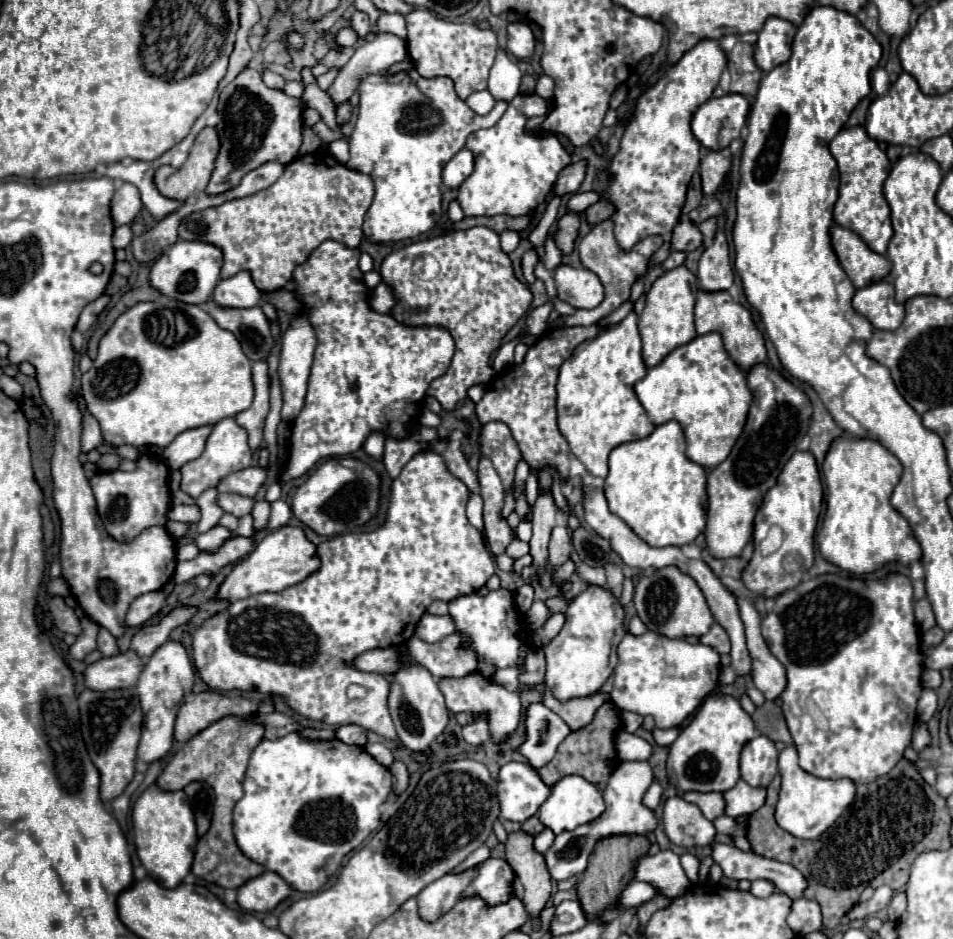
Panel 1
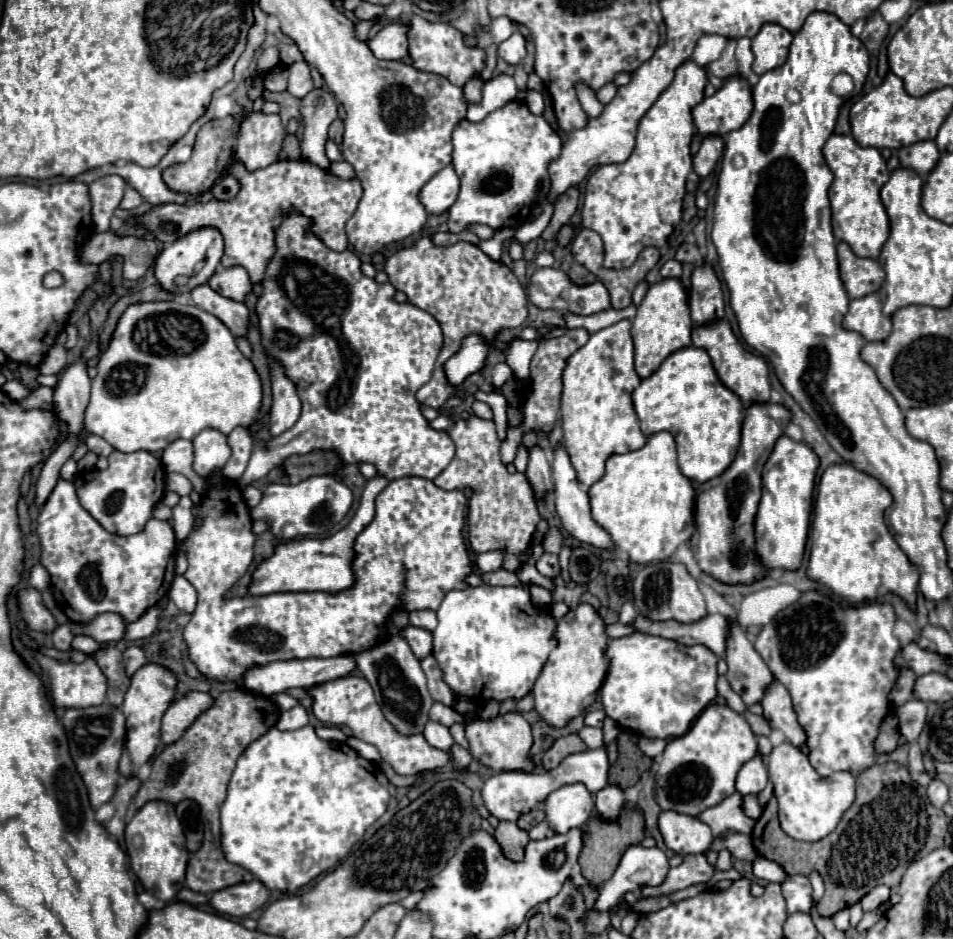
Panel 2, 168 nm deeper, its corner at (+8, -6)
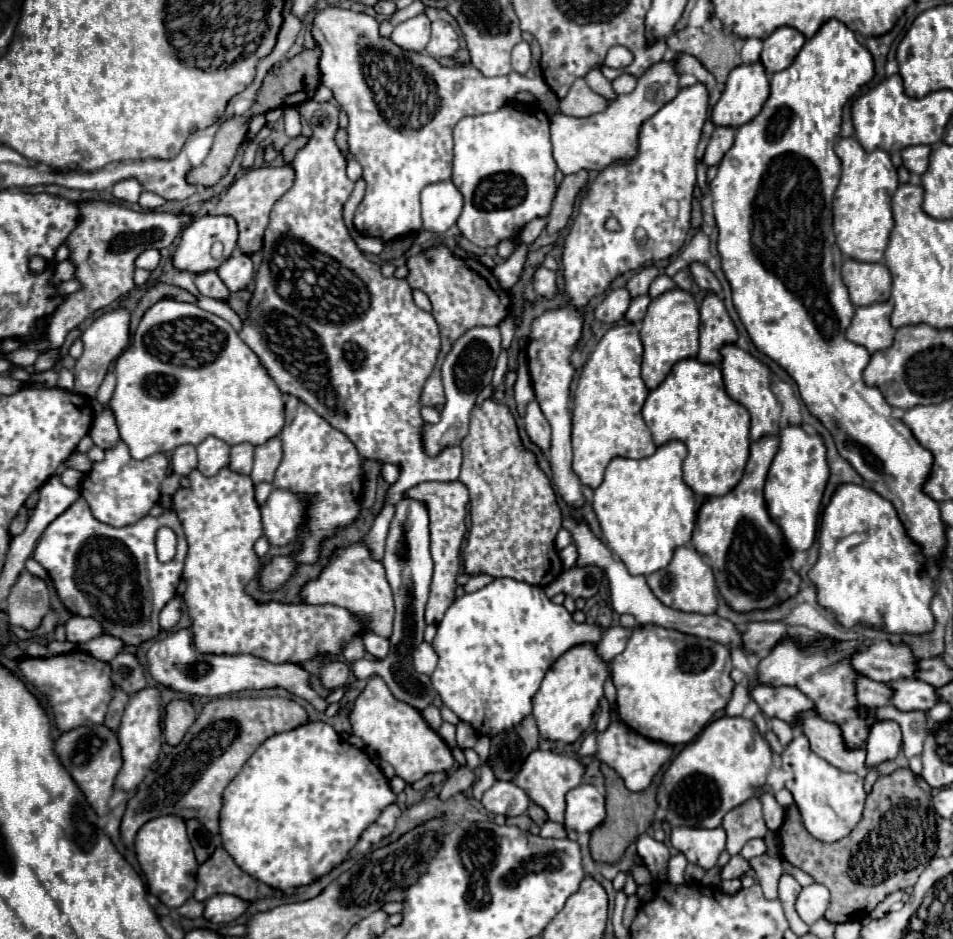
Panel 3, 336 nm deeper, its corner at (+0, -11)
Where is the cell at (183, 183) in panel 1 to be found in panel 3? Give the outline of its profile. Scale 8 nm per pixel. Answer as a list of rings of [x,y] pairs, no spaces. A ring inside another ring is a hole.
[[[251,114],[233,116],[221,124],[219,132],[215,134],[213,148],[211,148],[209,156],[205,158],[205,162],[187,174],[187,180],[191,184],[215,186],[225,176],[225,170],[229,170],[229,166],[247,134],[249,118],[251,118]]]

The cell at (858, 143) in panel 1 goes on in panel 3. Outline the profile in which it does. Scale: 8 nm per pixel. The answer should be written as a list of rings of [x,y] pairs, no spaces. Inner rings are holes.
[[[839,138],[835,144],[835,154],[841,158],[843,172],[841,172],[841,182],[835,192],[835,202],[833,202],[833,230],[837,236],[837,246],[841,252],[857,262],[883,262],[883,254],[889,242],[889,234],[893,228],[893,214],[891,214],[891,196],[897,190],[897,170],[891,164],[891,158],[885,150],[875,150],[875,152],[865,152],[861,144],[855,138]]]

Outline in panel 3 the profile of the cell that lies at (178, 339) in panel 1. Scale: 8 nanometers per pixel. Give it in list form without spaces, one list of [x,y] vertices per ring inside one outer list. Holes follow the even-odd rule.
[[[159,300],[155,306],[151,306],[145,316],[141,318],[137,330],[135,330],[135,336],[131,340],[131,344],[127,346],[127,350],[117,358],[117,364],[115,364],[115,376],[117,376],[117,386],[115,386],[115,392],[113,392],[113,398],[111,398],[111,410],[115,412],[115,418],[117,418],[117,426],[119,426],[119,434],[121,434],[121,440],[125,440],[125,444],[129,446],[129,452],[135,460],[143,460],[151,454],[157,454],[157,452],[169,452],[169,450],[175,450],[177,446],[181,444],[193,444],[197,446],[201,440],[205,440],[209,434],[211,436],[217,436],[219,440],[225,440],[229,446],[235,446],[235,444],[241,444],[241,442],[247,442],[251,446],[261,446],[265,444],[267,440],[275,438],[281,434],[283,430],[283,424],[285,424],[285,402],[283,402],[283,394],[281,390],[277,388],[275,380],[267,374],[267,370],[263,368],[263,364],[259,362],[257,354],[251,352],[251,348],[239,338],[239,334],[235,332],[235,328],[225,322],[223,318],[211,314],[211,312],[205,312],[201,310],[197,304],[189,304],[189,302],[177,302],[177,300]]]

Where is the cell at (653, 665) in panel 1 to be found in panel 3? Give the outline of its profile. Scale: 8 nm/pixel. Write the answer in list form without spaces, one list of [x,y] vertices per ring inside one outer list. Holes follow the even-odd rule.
[[[655,624],[635,626],[625,652],[613,660],[619,718],[645,738],[687,744],[729,702],[735,688],[731,668],[731,654],[723,644]]]

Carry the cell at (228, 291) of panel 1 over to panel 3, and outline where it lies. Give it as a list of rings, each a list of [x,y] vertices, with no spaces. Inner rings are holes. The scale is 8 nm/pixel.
[[[235,252],[233,256],[229,256],[227,260],[221,262],[221,266],[217,268],[217,274],[231,292],[237,292],[237,290],[245,288],[249,284],[249,280],[253,278],[253,262],[251,262],[249,254]]]

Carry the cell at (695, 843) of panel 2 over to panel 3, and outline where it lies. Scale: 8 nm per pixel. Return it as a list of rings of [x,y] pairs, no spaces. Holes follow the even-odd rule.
[[[673,828],[671,844],[687,856],[691,864],[697,864],[705,870],[717,864],[719,854],[725,850],[725,830],[723,828]]]

